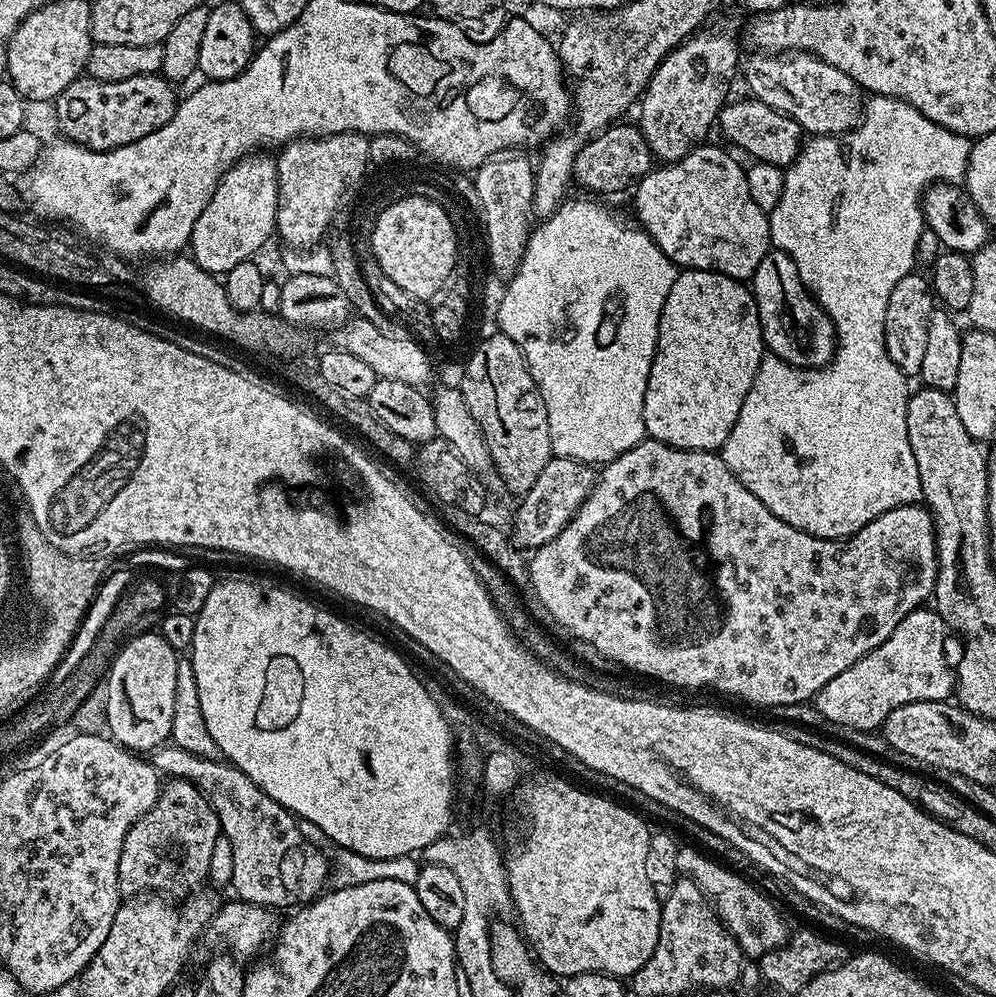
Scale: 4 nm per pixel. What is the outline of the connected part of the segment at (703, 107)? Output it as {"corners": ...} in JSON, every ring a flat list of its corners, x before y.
{"corners":[[712,28,709,32,697,31,688,37,683,44,672,49,664,61,654,70,650,82,644,88,644,94,638,101,640,120,638,127,650,146,653,157,660,162,675,162,686,154,700,147,709,139,708,131,713,131,721,108,729,99,728,91,732,83,738,80,738,69,742,64,740,44,728,32,720,28]]}

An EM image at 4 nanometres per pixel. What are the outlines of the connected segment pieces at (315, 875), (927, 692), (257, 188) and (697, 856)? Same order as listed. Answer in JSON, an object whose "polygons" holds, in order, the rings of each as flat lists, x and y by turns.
{"polygons":[[[165,742,155,749,151,753,150,762,161,777,189,780,210,802,220,823,221,833,230,838,230,846,234,850,234,878,230,888,231,891,236,891,233,893,239,899,260,904,263,908,292,910,301,902,311,902,321,895,322,889,329,883,329,857,325,854,323,856,315,848,315,843,305,840,299,833,296,828,297,817,278,802,274,802,274,798,270,798,270,794,260,789,245,772,220,758,211,760,198,754,190,754,190,750,182,750,182,746,171,742]],[[928,606,915,608,870,654,858,658,850,670,842,670,838,678,830,678,814,697,814,705,832,724,853,728,856,732,872,732,898,706,910,702,947,701,954,692,954,672,944,665,944,619]],[[268,154,245,156,225,171,210,202,206,202,206,210,202,210,198,222,194,222,190,241,192,259,202,270,213,274,234,270,238,262,253,259,255,252,274,236,277,210,275,159]],[[681,846,678,850,678,870,681,877,693,880,704,891,705,897,715,908,716,915,723,922,725,930,738,942,745,957,759,958,776,948,784,947,790,935,790,928,784,925,784,920,780,917,781,909,775,903,772,905,754,885,747,884,730,869,715,864,698,849,687,846]]]}

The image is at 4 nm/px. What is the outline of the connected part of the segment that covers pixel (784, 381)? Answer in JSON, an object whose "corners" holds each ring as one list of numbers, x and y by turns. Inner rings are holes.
{"corners":[[873,95,865,103,864,114,860,125,849,132,841,132,839,136,812,136,803,145,802,151,794,163,789,164,784,173,782,196,778,198,778,206,768,217,768,235,773,249,787,254,788,258,798,266,798,278,802,278,804,287,811,296,826,310,836,327,836,353,825,368,799,368,777,356,766,354,758,366,758,374,754,374,754,382,750,386,750,394,742,402,742,410,738,410,738,422,734,422,734,430,726,438,722,455,726,466,782,522,794,526,811,536,823,540,846,540,862,526,874,522,886,510,894,510,898,506,920,504,924,499,922,494,922,478,918,478,918,462,914,462,914,450,910,450,910,438,906,434,906,406,910,395,909,377,903,370,894,366,894,362,886,354,884,345,884,323,886,322,886,306,890,302,890,290,898,286,902,278,913,275,912,268,918,264,916,247,919,235,926,229,922,201,926,186,931,186,941,178,951,178,953,181,963,181,966,166,970,158,973,141,966,136,959,136,926,118,914,106,906,101,889,96]]}

